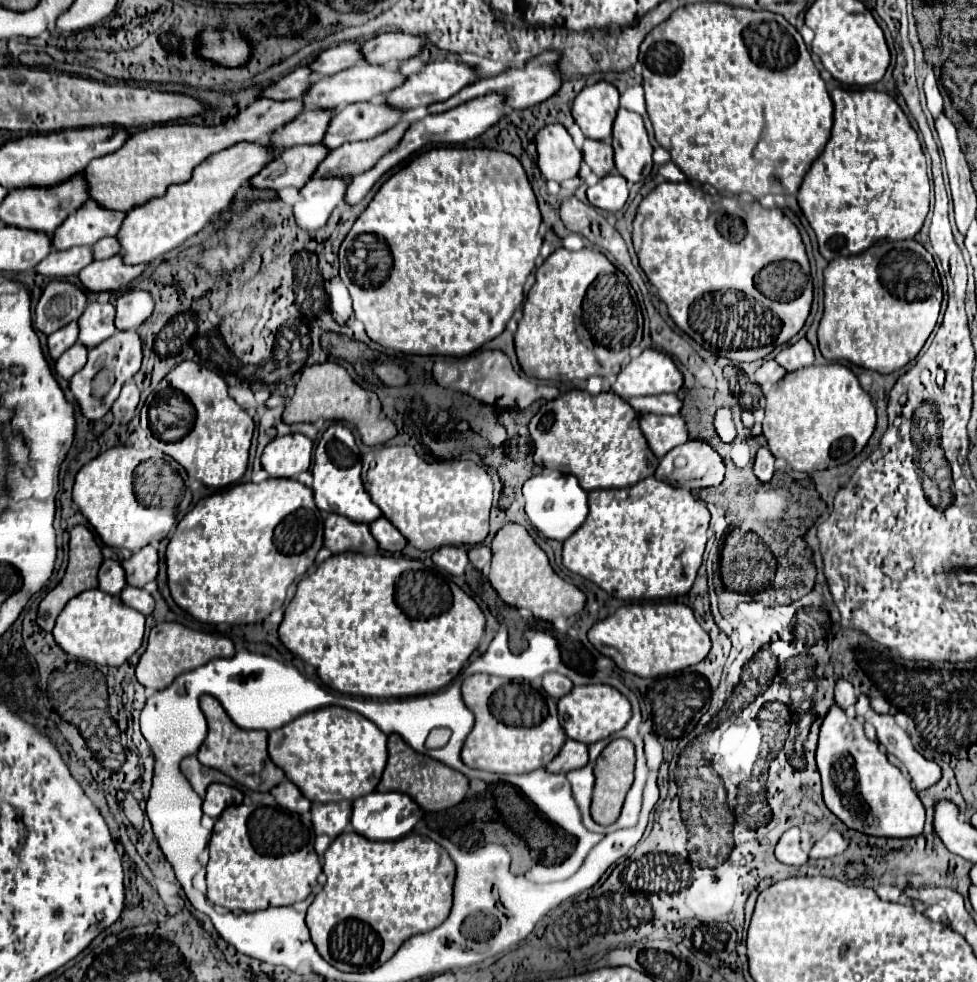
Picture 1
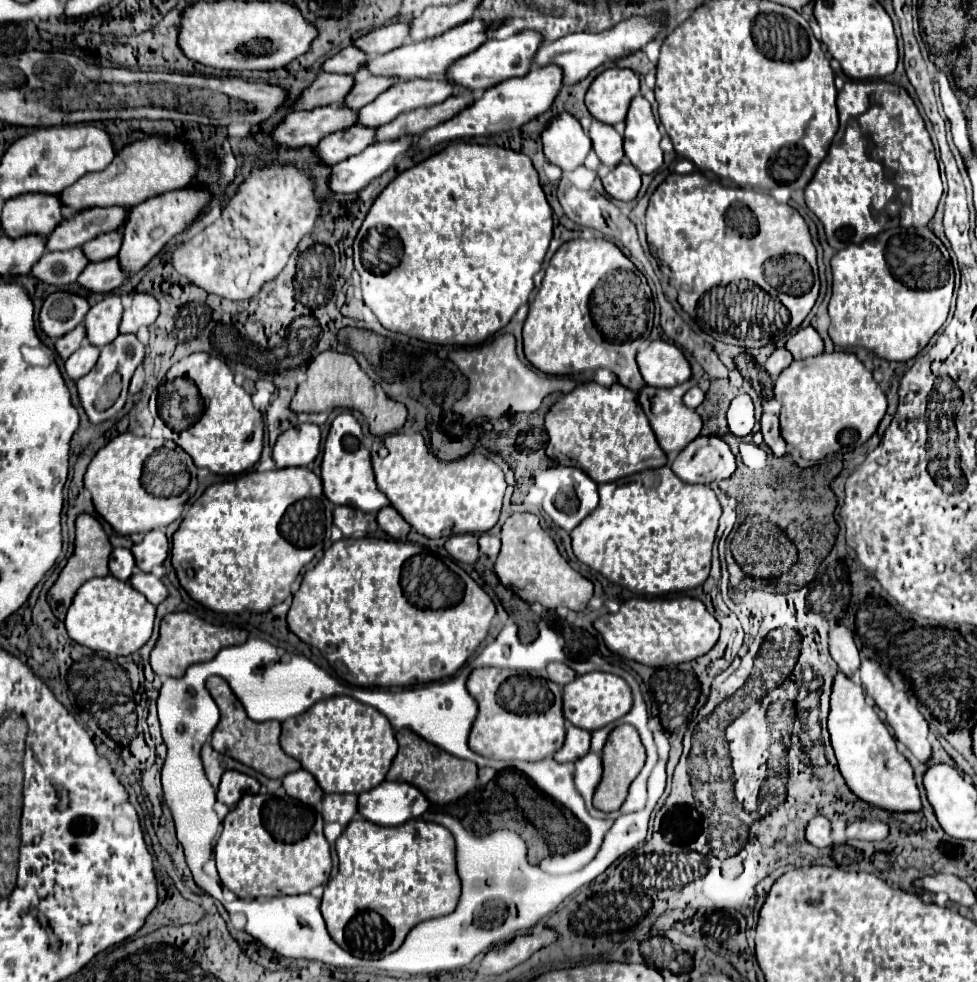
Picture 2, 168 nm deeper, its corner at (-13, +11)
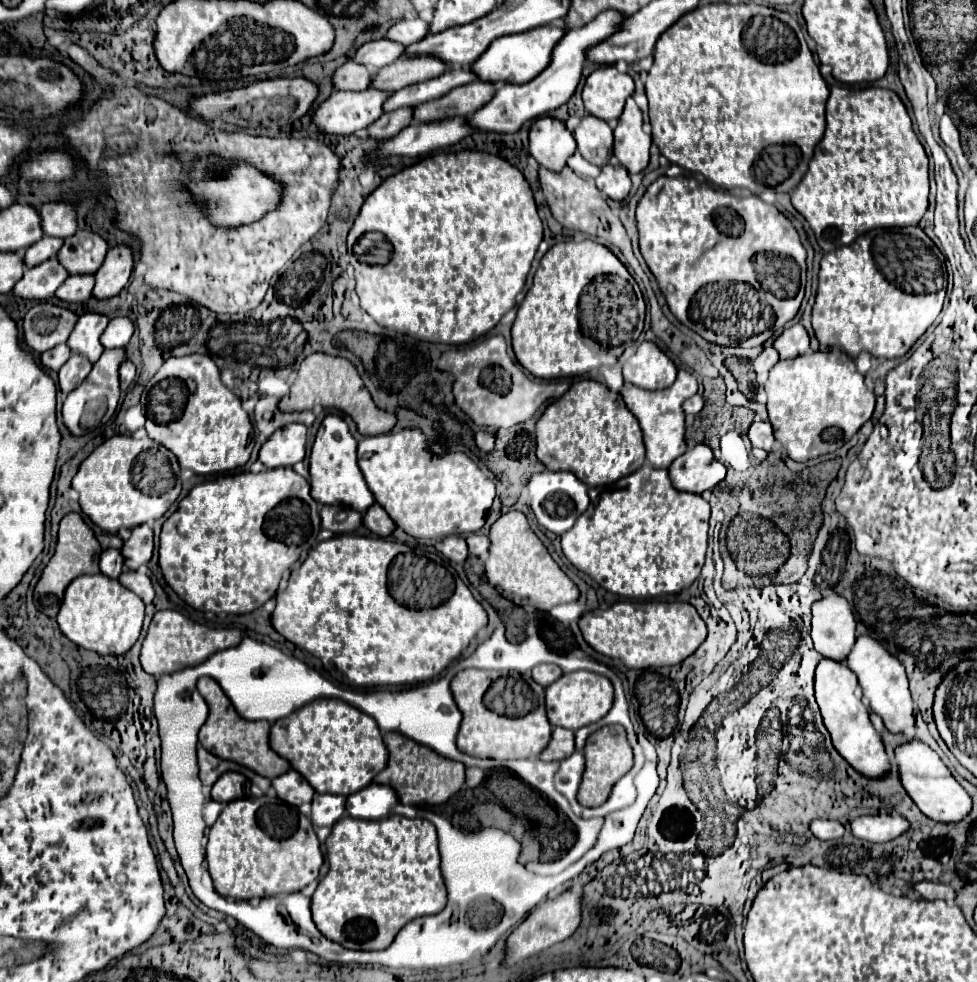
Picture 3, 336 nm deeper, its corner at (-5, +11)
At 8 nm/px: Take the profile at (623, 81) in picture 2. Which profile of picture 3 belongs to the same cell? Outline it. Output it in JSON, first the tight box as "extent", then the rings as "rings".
{"extent":[582,66,634,120],"rings":[[[602,66],[586,78],[582,100],[592,116],[610,120],[622,114],[632,92],[634,80],[628,74],[620,74],[616,66]]]}

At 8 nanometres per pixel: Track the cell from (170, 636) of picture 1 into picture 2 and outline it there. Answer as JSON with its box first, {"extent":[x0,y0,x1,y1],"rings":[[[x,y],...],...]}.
{"extent":[150,612,248,678],"rings":[[[174,612],[162,618],[160,622],[160,638],[150,654],[150,666],[158,676],[170,676],[180,678],[184,676],[186,668],[198,662],[212,660],[224,646],[236,646],[244,644],[248,640],[248,632],[242,628],[226,628],[226,626],[214,626],[206,620],[198,618],[190,612]]]}

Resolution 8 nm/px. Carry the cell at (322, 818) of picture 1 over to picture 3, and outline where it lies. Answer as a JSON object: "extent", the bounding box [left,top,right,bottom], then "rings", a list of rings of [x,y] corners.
{"extent":[310,794,344,830],"rings":[[[316,794],[312,800],[310,819],[314,830],[318,828],[332,828],[344,816],[344,796],[332,794]]]}

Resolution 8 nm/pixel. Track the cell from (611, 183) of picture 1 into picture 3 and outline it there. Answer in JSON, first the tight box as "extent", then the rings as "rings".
{"extent":[596,164,632,200],"rings":[[[606,164],[598,178],[596,178],[596,186],[600,192],[604,192],[608,198],[612,200],[624,200],[630,194],[632,182],[630,182],[630,174],[628,170],[624,170],[620,164]]]}

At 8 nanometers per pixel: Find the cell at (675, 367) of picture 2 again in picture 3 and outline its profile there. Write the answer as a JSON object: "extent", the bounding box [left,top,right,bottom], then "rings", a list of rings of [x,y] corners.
{"extent":[624,342,676,390],"rings":[[[642,342],[636,354],[624,364],[624,380],[644,390],[662,390],[676,380],[676,366],[654,342]]]}

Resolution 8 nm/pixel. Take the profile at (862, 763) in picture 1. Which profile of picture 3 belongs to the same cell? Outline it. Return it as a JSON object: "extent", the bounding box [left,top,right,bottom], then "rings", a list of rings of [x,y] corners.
{"extent":[814,658,890,778],"rings":[[[822,658],[818,662],[816,676],[814,676],[814,692],[816,692],[814,696],[820,706],[824,724],[832,736],[832,744],[846,758],[846,762],[852,768],[856,768],[860,774],[868,778],[878,778],[880,774],[886,774],[890,770],[890,760],[886,756],[880,734],[870,724],[868,708],[854,694],[856,688],[858,688],[856,674],[846,664],[828,658]]]}

